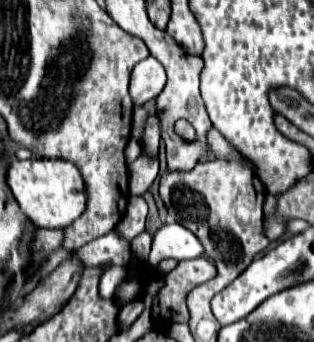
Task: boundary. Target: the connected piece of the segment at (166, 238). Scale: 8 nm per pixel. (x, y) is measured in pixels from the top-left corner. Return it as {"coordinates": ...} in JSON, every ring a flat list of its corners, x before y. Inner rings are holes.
{"coordinates":[[164,223,164,227,154,233,146,265,156,269,162,259,176,259,176,255,180,255,180,261,196,259,204,255,204,249,196,235,190,233,186,227,178,223]]}

